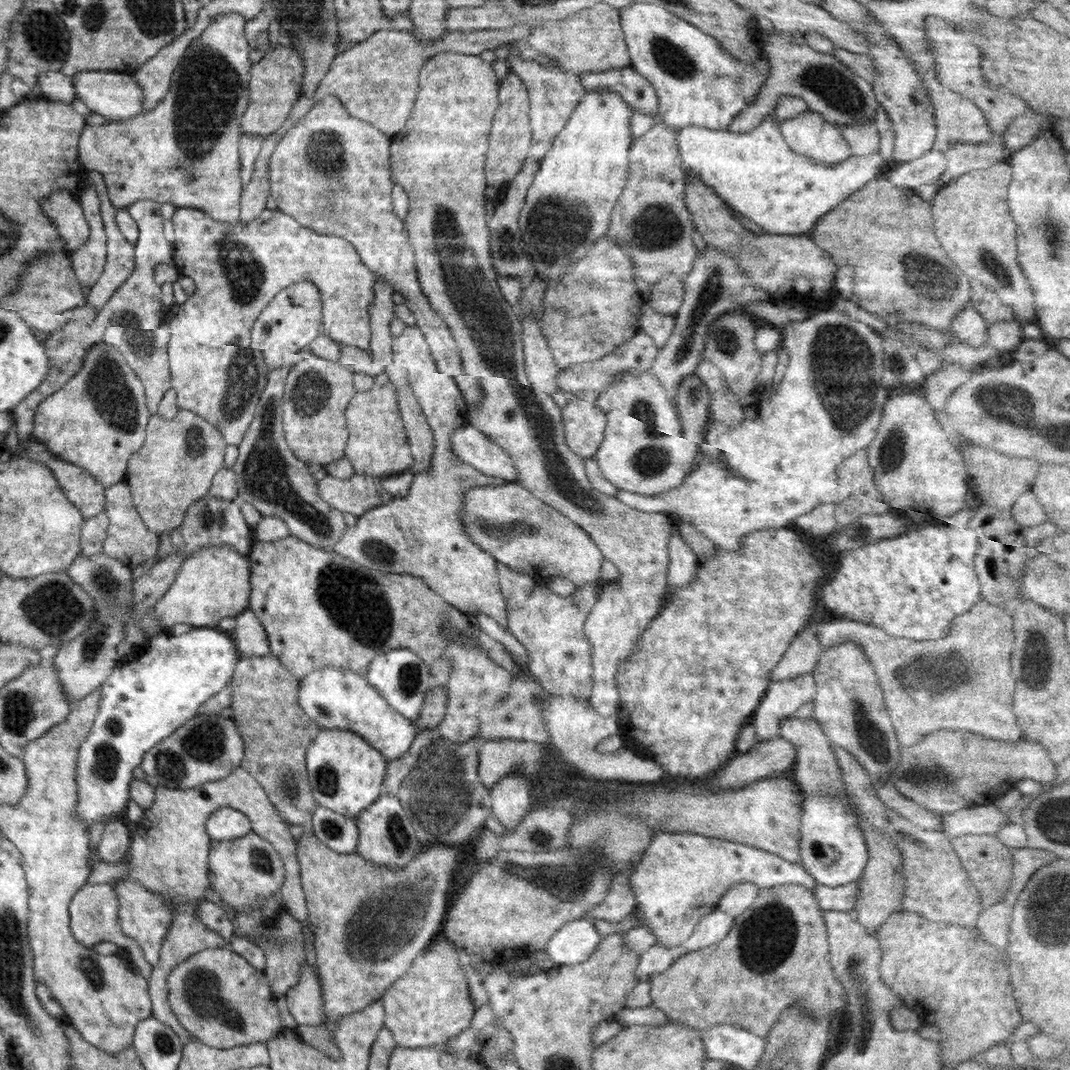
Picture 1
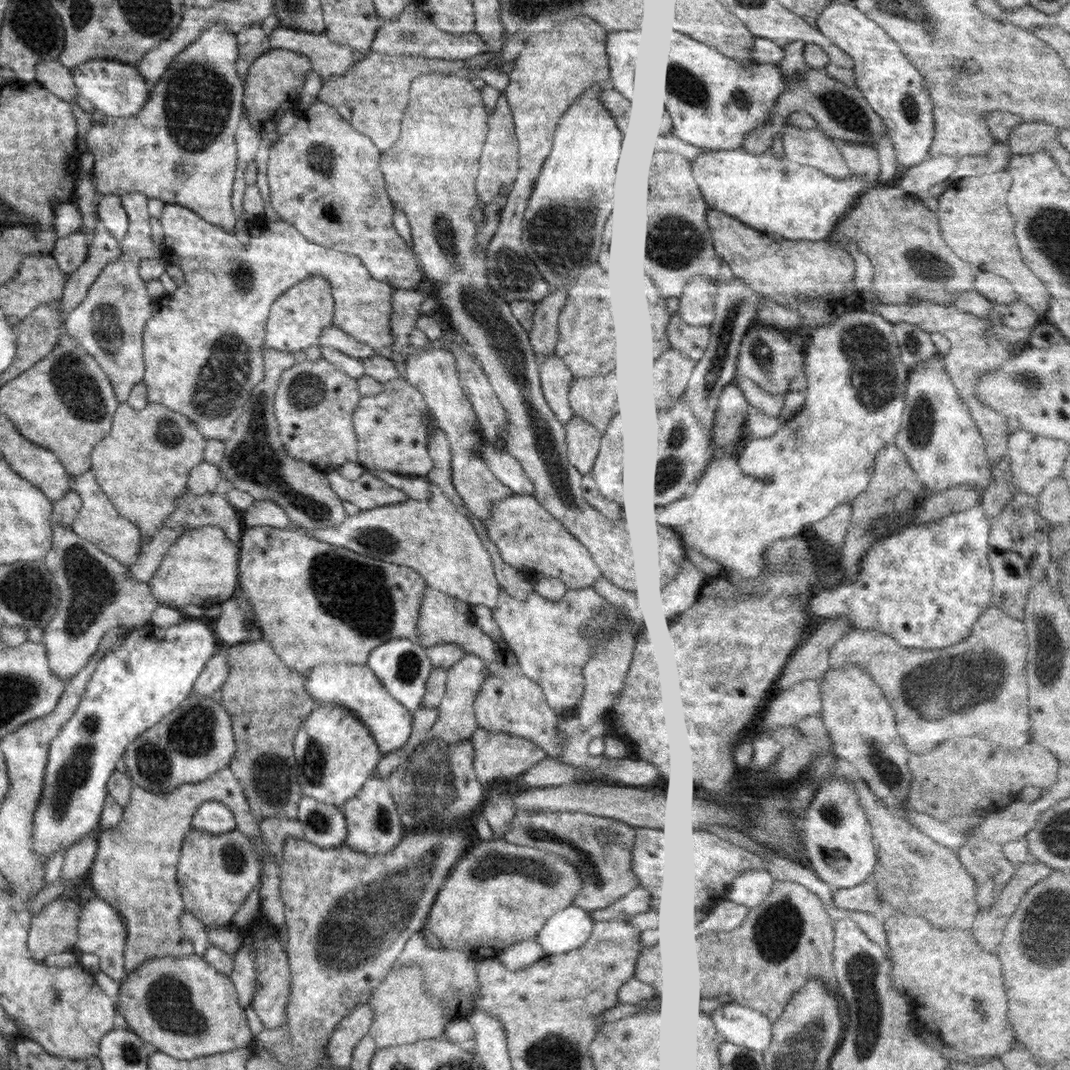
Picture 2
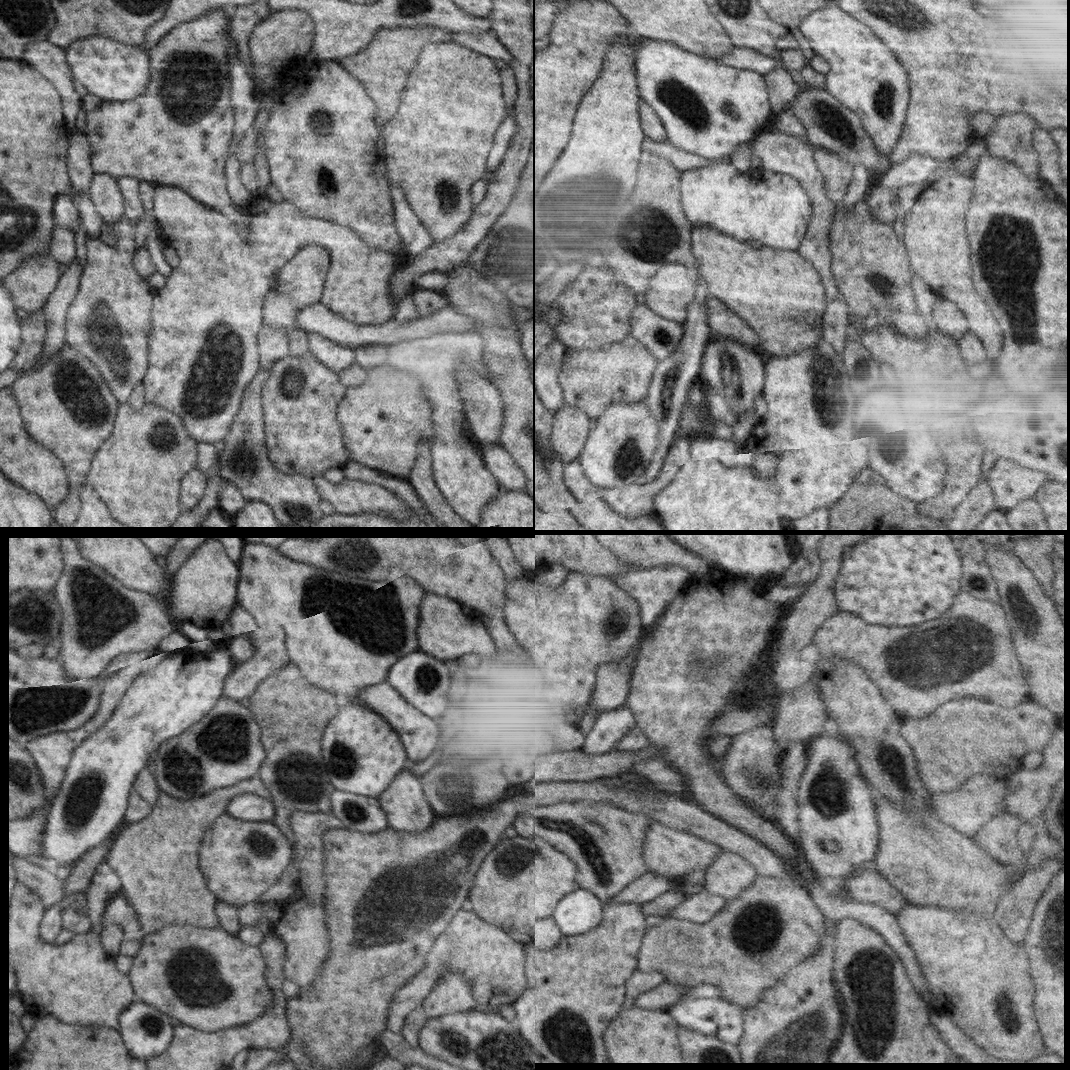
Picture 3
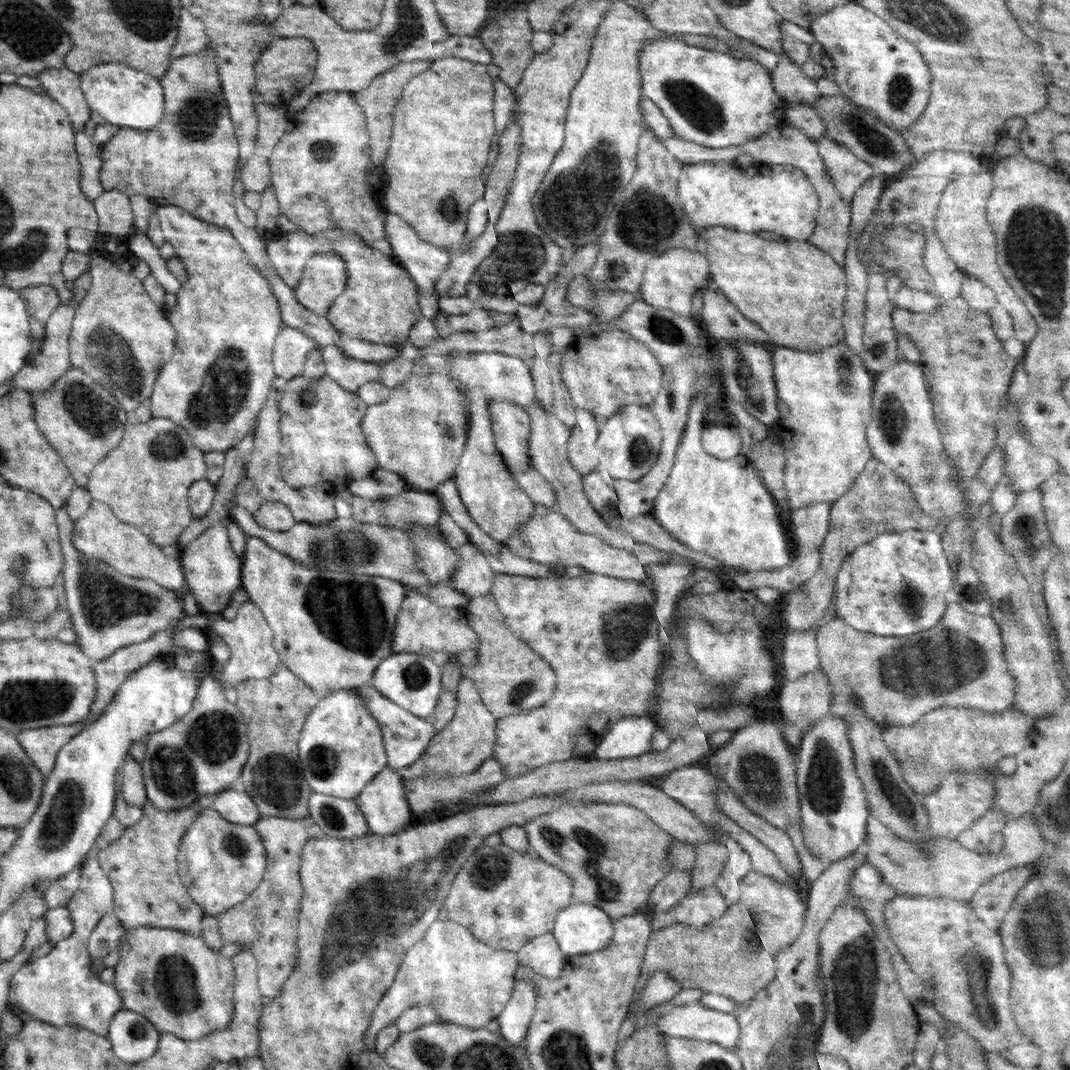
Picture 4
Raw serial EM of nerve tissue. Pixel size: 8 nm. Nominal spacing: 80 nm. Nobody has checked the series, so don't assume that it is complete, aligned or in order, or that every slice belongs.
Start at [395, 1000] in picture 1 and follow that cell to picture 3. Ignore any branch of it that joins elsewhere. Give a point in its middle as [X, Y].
[453, 993]

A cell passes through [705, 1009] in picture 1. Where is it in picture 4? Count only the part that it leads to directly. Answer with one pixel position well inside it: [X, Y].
[737, 957]

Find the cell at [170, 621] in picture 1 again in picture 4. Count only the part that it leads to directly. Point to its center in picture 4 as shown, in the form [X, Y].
[213, 573]

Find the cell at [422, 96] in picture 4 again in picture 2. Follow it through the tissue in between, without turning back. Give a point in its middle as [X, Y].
[431, 176]

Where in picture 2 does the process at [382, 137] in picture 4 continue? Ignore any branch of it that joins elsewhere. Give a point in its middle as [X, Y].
[372, 98]

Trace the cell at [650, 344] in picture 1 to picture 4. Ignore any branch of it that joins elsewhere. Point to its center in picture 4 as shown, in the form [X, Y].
[605, 372]

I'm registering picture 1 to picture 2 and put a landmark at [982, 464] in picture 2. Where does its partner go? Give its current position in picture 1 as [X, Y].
[954, 480]

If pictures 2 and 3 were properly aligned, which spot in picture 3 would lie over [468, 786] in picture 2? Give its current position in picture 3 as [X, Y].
[496, 788]

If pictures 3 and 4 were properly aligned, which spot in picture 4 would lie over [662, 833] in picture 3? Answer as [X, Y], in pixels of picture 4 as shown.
[674, 843]

